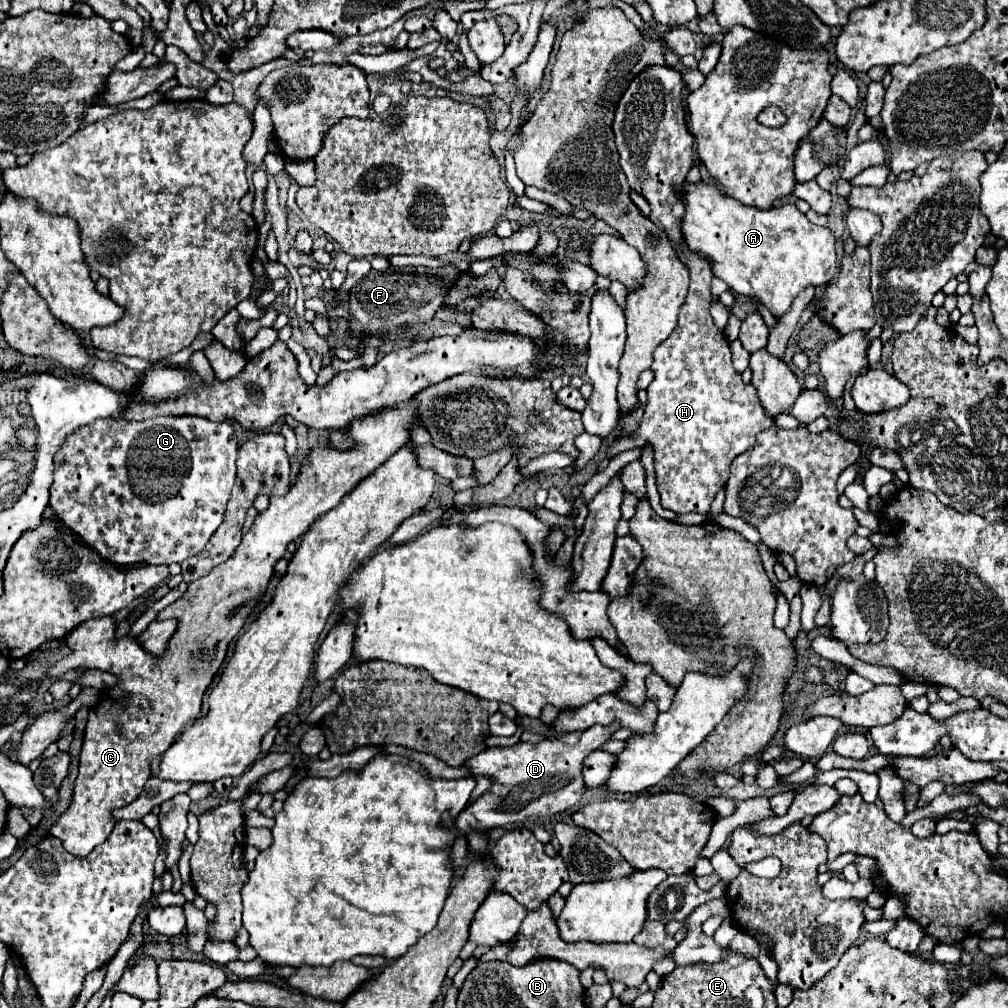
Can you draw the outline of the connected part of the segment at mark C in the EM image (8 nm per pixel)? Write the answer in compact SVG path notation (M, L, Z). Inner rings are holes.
M401 402L369 418L361 418L361 422L353 422L353 426L349 426L357 442L353 450L337 452L325 444L313 448L289 494L271 498L269 508L257 516L233 558L207 576L191 582L177 602L159 612L157 620L179 618L179 628L167 644L165 656L155 658L145 654L139 642L129 636L113 640L113 618L87 620L65 636L73 654L55 662L47 678L55 680L65 674L67 668L79 666L105 670L119 678L115 688L101 692L99 704L89 712L73 800L49 830L51 836L63 842L67 852L73 856L87 856L97 844L105 842L115 826L111 810L131 804L143 792L151 776L151 760L173 744L183 726L199 718L203 694L219 672L229 642L239 634L247 616L261 600L277 560L287 552L287 544L303 536L321 514L335 508L363 478L403 448L405 442L409 442L409 426L413 422L417 422L415 402Z

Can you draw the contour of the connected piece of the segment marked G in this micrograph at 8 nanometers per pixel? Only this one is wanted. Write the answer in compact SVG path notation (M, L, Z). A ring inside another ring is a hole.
M165 416L165 418L143 420L143 422L129 422L121 418L97 418L93 424L81 426L73 434L69 434L69 438L65 440L65 446L61 446L61 450L57 452L49 506L53 508L55 516L71 532L79 534L95 552L101 554L101 558L105 558L111 564L117 564L117 566L131 566L139 562L141 564L171 564L171 562L181 564L183 560L199 554L209 542L211 534L221 526L231 488L235 484L235 460L237 460L237 438L235 438L235 428L231 422L211 422L211 420L195 418L195 416L181 416L181 418Z

